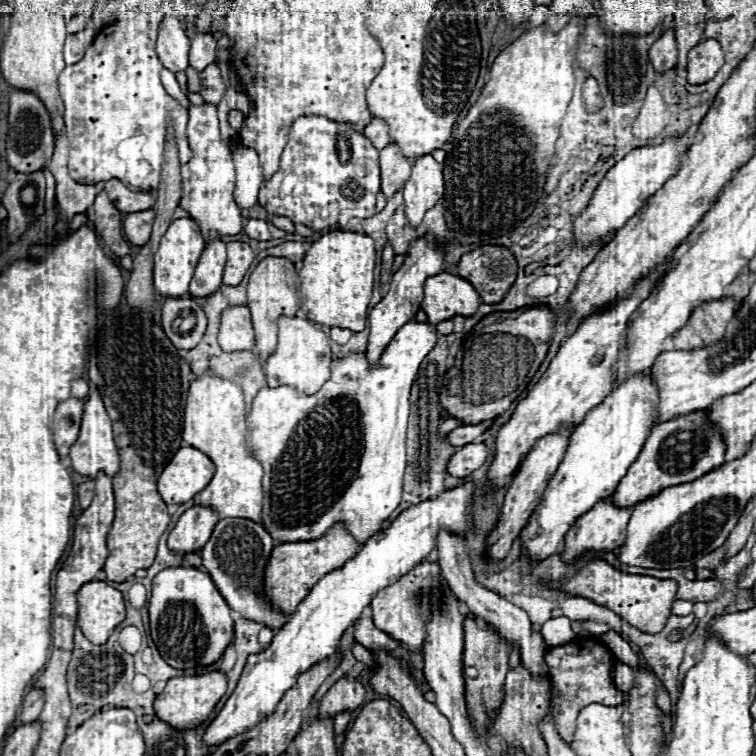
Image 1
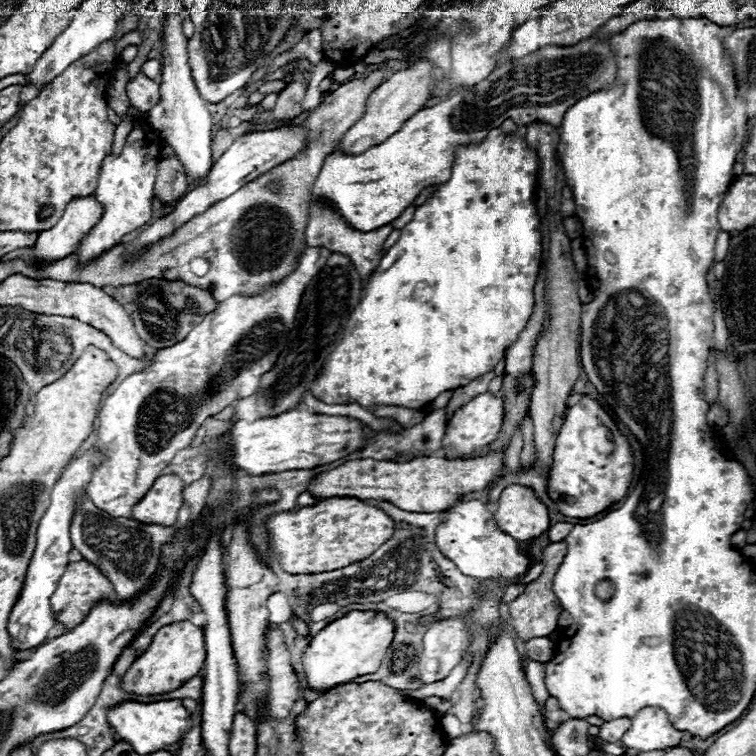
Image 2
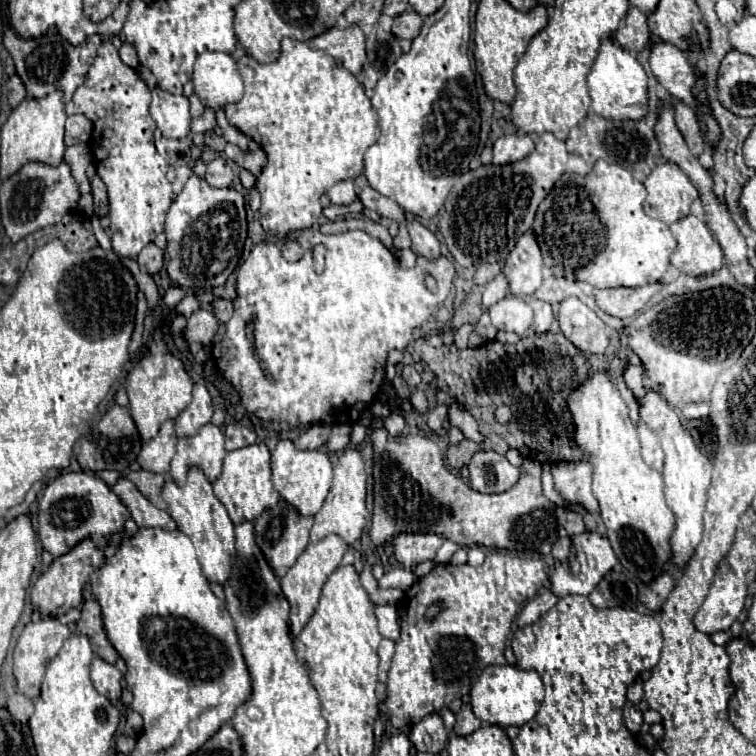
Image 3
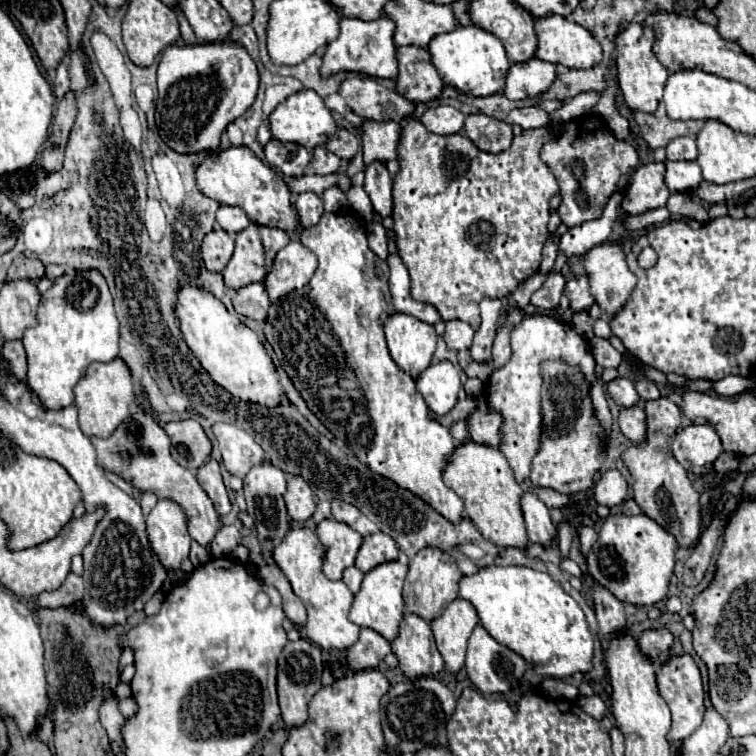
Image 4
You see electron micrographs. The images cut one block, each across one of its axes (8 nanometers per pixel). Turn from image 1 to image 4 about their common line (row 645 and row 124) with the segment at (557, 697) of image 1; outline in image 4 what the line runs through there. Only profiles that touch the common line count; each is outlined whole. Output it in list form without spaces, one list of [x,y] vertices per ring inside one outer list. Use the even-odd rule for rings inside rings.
[[[584,114],[564,124],[562,130],[556,136],[552,136],[548,144],[542,146],[540,156],[550,166],[558,180],[562,194],[558,214],[568,228],[596,218],[596,212],[604,210],[610,196],[620,186],[622,173],[632,172],[639,165],[638,153],[634,146],[616,140],[612,132],[606,128],[604,120],[594,114]]]

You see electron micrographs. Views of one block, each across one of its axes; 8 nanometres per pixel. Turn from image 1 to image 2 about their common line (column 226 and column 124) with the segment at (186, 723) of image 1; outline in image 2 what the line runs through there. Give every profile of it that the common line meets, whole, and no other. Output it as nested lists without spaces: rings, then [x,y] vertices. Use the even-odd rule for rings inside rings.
[[[190,620],[174,622],[162,626],[156,636],[152,638],[148,650],[128,668],[124,674],[124,688],[134,694],[162,694],[174,688],[180,688],[190,676],[200,674],[206,662],[206,646],[204,646],[204,632],[202,628],[194,626]]]

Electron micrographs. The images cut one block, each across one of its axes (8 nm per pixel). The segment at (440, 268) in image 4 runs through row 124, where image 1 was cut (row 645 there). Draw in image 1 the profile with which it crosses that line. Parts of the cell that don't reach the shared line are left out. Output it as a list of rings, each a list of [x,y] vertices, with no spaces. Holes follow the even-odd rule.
[[[426,560],[422,564],[418,564],[416,568],[412,568],[406,576],[402,576],[402,580],[398,580],[392,586],[386,586],[384,590],[380,590],[370,606],[374,610],[374,624],[388,632],[394,640],[402,642],[404,648],[408,648],[410,652],[422,654],[422,644],[426,638],[426,620],[430,620],[430,612],[428,608],[434,608],[434,604],[440,604],[442,600],[442,576],[440,576],[440,566],[438,562]]]

